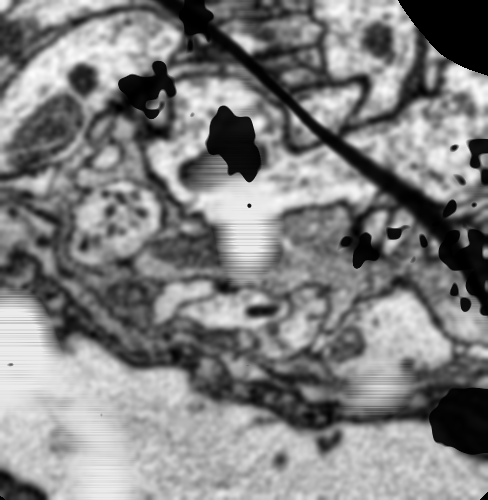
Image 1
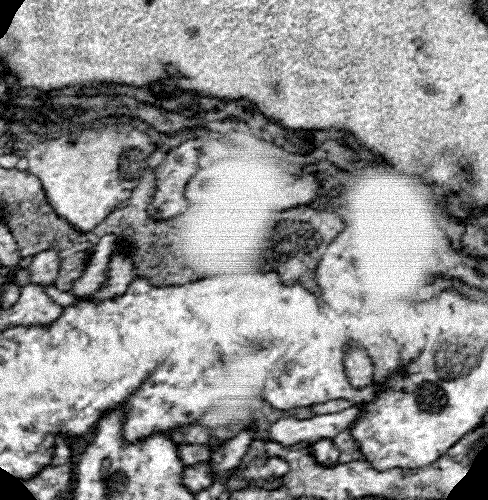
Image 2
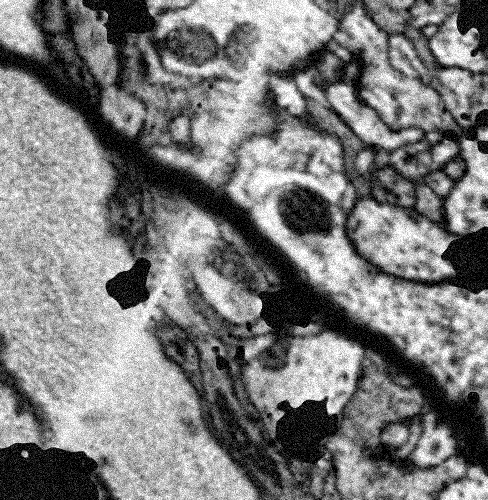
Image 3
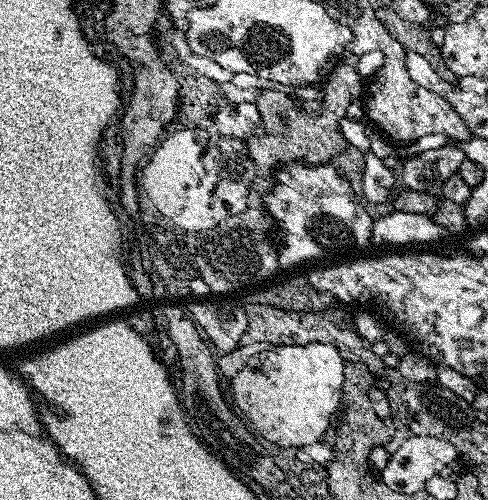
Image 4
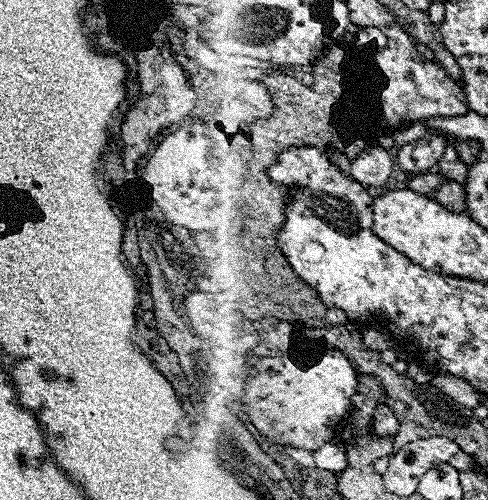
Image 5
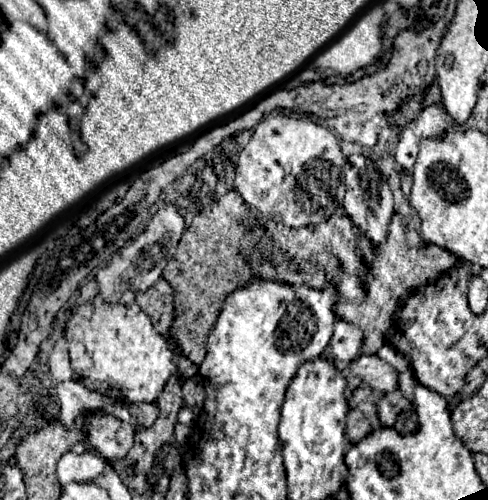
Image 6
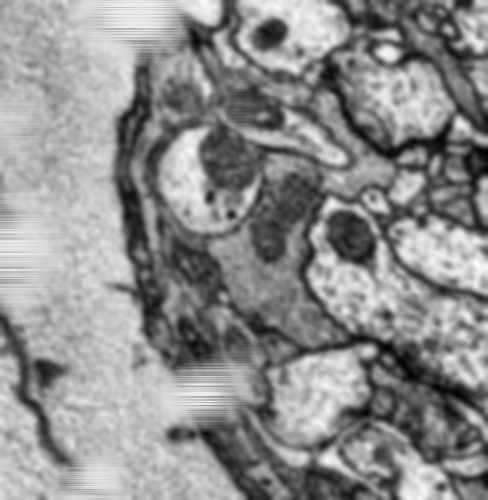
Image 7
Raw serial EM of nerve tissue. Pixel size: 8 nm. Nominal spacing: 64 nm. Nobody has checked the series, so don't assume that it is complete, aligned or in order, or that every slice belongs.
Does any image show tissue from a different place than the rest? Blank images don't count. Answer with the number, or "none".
none

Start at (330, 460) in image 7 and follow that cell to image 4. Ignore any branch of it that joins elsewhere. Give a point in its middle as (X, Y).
(322, 454)

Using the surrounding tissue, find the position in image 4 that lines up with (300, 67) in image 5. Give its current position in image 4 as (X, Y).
(306, 92)

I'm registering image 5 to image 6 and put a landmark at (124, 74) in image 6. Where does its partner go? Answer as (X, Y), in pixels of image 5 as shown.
(17, 308)

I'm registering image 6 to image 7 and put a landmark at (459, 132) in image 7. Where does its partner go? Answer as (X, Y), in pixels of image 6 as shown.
(428, 400)

